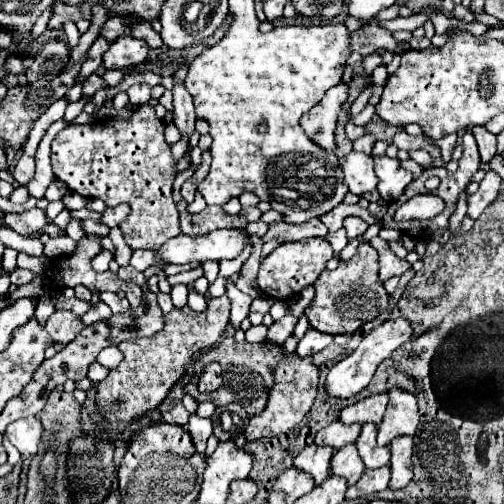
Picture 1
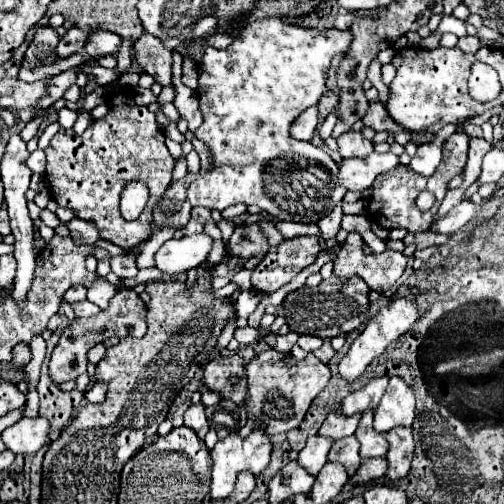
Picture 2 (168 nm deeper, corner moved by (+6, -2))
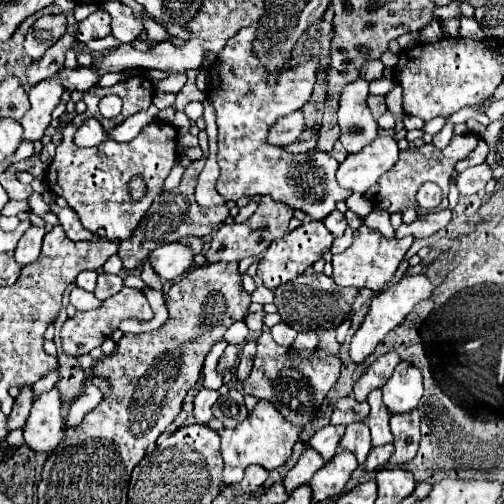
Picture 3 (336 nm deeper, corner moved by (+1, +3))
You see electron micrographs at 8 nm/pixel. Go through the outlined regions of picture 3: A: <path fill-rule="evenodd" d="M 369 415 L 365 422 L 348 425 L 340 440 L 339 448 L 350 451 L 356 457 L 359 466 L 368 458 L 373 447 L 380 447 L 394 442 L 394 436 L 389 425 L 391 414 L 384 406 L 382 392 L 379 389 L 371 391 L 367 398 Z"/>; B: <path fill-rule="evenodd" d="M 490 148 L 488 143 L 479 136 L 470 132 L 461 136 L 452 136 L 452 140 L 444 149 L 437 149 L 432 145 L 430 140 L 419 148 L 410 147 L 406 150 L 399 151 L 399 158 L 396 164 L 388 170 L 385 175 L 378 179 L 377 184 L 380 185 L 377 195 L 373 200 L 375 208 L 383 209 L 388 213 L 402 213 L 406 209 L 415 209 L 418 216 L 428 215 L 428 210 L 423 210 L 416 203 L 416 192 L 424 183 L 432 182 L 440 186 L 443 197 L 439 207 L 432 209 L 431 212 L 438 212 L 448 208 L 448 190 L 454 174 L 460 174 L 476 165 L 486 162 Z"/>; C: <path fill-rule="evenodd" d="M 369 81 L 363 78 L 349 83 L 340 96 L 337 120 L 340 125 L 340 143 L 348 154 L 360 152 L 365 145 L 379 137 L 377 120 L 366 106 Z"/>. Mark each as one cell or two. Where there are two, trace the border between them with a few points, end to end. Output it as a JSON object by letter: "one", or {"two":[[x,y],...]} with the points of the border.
{"A":{"two":[[365,422],[370,432],[370,443],[373,446]]},"B":{"two":[[479,137],[471,151],[454,166],[456,172]]},"C":"one"}

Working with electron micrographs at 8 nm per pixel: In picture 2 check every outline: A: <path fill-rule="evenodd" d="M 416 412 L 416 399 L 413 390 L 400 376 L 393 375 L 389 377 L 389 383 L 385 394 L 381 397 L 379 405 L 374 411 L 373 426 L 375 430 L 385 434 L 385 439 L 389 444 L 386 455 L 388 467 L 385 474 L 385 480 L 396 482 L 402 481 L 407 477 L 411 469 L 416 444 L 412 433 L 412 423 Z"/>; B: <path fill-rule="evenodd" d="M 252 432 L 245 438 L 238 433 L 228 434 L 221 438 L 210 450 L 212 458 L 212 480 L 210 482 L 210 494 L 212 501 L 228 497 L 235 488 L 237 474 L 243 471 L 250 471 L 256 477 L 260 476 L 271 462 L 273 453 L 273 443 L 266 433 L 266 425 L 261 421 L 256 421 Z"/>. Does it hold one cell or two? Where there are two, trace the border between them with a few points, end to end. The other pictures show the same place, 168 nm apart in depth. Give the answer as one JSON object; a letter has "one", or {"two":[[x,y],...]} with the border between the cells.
{"A":{"two":[[411,427],[396,425],[384,433]]},"B":"one"}

